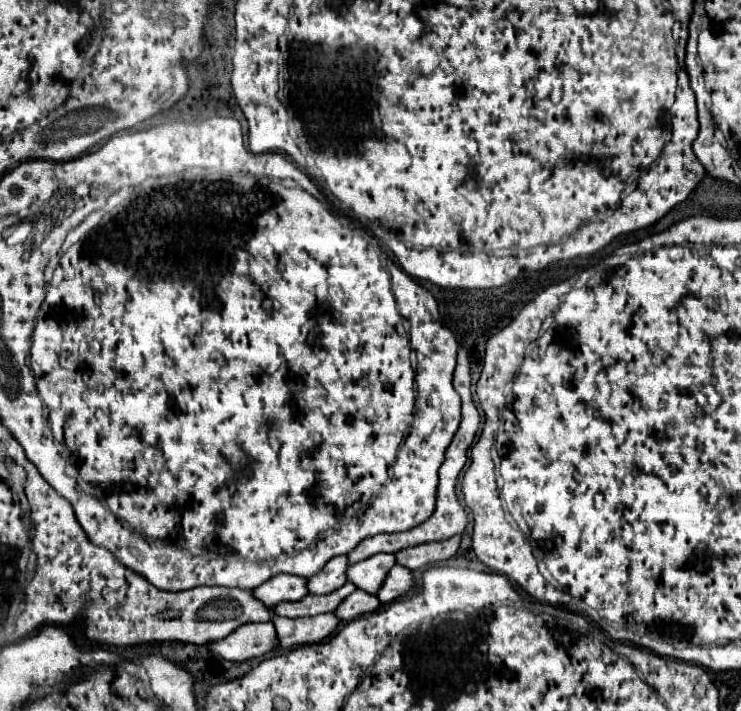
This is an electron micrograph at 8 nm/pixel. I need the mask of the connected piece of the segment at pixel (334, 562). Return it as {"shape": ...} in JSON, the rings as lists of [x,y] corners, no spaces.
{"shape":[[[331,558],[325,564],[325,570],[321,574],[315,574],[309,578],[309,592],[311,594],[331,594],[337,588],[341,588],[347,582],[347,568],[349,568],[349,558]]]}

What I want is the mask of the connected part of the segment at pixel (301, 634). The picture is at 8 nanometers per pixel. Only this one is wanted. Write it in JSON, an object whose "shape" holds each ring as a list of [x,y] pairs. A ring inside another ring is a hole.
{"shape":[[[329,612],[319,614],[317,618],[275,618],[273,620],[279,636],[279,648],[291,648],[301,644],[313,644],[321,642],[335,632],[335,628],[341,624],[341,620]]]}

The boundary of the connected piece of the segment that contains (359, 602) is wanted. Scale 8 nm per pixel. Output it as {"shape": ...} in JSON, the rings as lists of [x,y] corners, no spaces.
{"shape":[[[355,590],[349,598],[345,598],[345,602],[341,602],[341,606],[339,606],[339,610],[335,610],[335,614],[343,622],[349,622],[349,620],[359,618],[361,614],[377,612],[379,608],[381,608],[381,602],[375,594],[369,594],[365,590]]]}

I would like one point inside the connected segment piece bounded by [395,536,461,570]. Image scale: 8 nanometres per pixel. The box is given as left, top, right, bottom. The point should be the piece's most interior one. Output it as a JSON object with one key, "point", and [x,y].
{"point":[421,556]}

